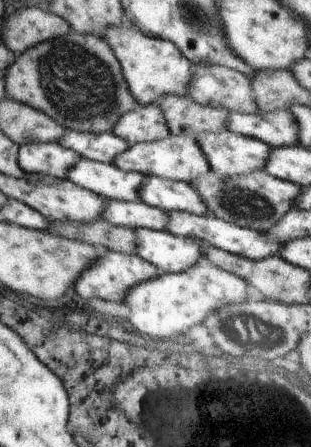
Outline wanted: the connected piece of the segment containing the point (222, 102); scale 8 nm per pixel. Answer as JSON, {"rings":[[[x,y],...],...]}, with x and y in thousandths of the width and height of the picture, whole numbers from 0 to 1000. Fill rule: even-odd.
{"rings":[[[624,148],[605,215],[646,237],[720,242],[768,255],[839,251],[823,233],[810,179],[775,159],[727,148]]]}

